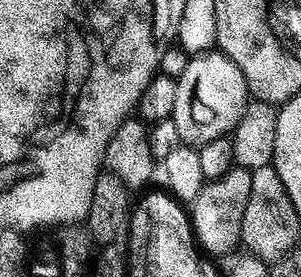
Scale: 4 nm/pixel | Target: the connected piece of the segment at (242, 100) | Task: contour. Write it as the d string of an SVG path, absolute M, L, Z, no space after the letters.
M220 50L206 52L190 59L187 70L177 79L177 89L175 90L175 110L173 111L173 121L175 130L179 130L179 138L182 144L200 146L207 142L215 142L215 138L229 136L233 127L243 118L243 110L250 102L249 87L243 78L243 70L231 62Z

